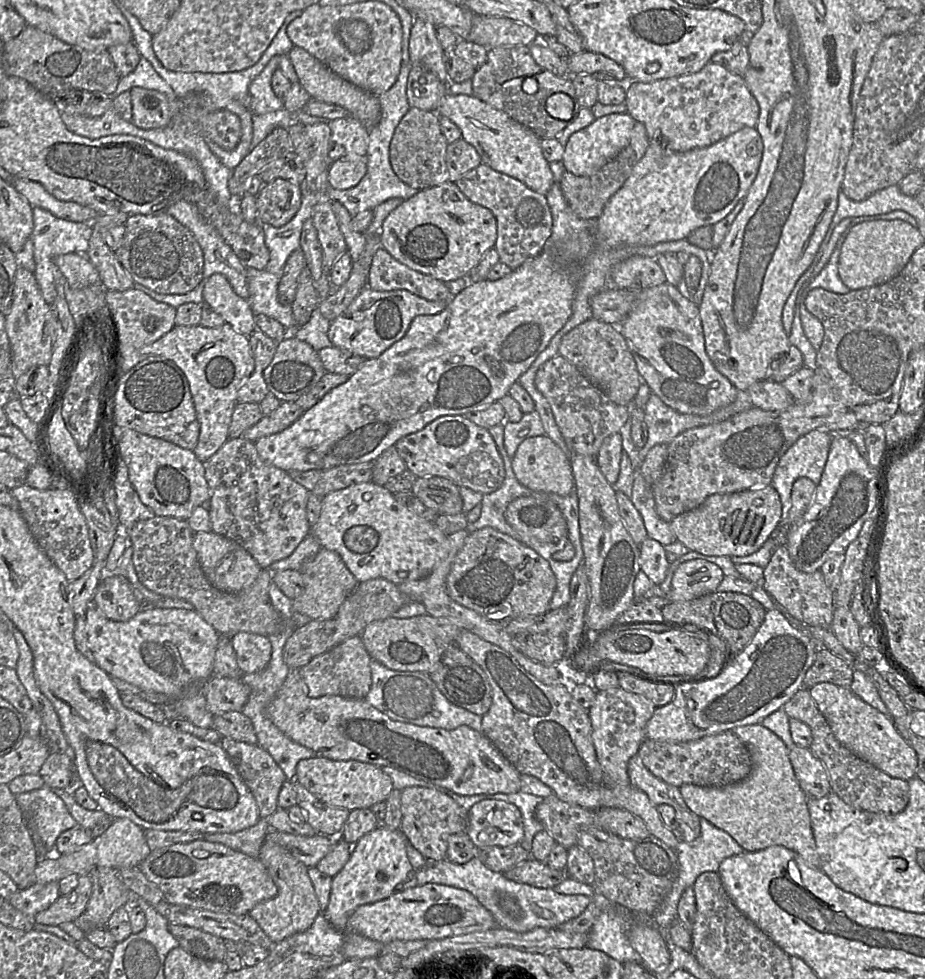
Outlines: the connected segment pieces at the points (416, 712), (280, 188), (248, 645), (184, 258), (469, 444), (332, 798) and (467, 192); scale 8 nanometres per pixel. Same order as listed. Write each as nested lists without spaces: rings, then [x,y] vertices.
[[[371,659],[370,669],[371,687],[364,699],[392,720],[445,730],[454,730],[465,725],[481,732],[483,716],[451,703],[438,689],[428,672],[393,670],[375,659]]]
[[[285,179],[262,183],[257,196],[257,219],[262,225],[282,227],[298,212],[302,186]]]
[[[238,632],[231,636],[230,641],[242,674],[262,670],[271,659],[272,645],[264,635]]]
[[[166,212],[131,215],[124,223],[125,234],[114,255],[135,283],[160,294],[185,294],[203,279],[204,256],[192,232]]]
[[[446,415],[438,417],[423,429],[402,437],[395,443],[407,470],[417,477],[440,476],[453,481],[458,487],[465,486],[482,494],[497,490],[505,478],[503,459],[488,429],[480,427],[465,415]]]
[[[322,756],[300,760],[296,767],[294,781],[322,802],[349,811],[370,809],[377,802],[385,802],[393,790],[392,779],[377,765],[355,760],[335,761]]]
[[[481,163],[456,181],[456,185],[470,201],[489,209],[497,221],[495,249],[500,263],[512,270],[540,254],[552,234],[553,217],[546,195],[535,192],[523,182],[500,173]]]

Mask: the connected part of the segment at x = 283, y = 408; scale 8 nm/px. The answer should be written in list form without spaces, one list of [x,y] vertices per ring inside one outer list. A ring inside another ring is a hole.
[[[282,401],[277,409],[264,415],[240,437],[255,442],[262,437],[279,433],[294,423],[305,411],[294,401]]]

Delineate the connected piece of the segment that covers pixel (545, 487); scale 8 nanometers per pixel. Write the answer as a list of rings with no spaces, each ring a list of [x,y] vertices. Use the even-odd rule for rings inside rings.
[[[547,435],[524,439],[511,457],[511,465],[519,483],[534,492],[566,496],[574,490],[568,454],[564,453]]]

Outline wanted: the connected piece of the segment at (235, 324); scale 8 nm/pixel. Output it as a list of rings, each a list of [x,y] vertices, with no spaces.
[[[211,275],[203,286],[203,300],[235,332],[250,336],[255,329],[255,315],[247,301],[238,296],[225,276]]]

